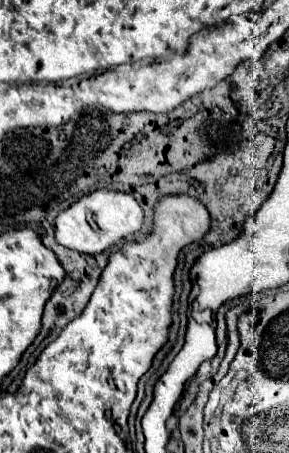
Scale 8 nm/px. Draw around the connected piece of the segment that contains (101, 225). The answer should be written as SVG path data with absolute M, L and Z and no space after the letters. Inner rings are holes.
M96 190L80 198L76 204L66 208L64 212L60 212L54 226L56 226L58 244L92 256L112 248L122 238L128 238L140 232L144 226L144 212L134 200L134 196L130 194L112 192L112 190Z

